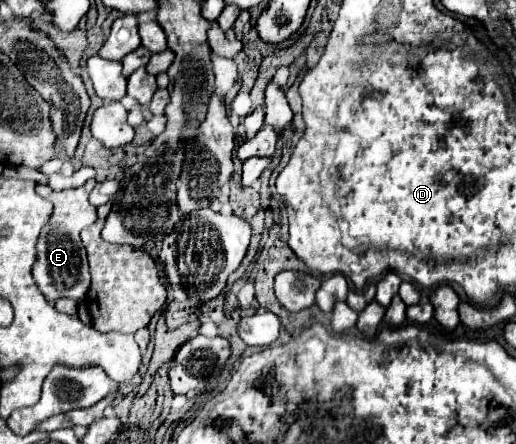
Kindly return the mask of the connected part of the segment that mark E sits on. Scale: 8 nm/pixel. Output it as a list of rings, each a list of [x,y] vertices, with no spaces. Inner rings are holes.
[[[89,179],[83,187],[67,189],[67,191],[53,191],[47,185],[35,187],[41,197],[53,203],[51,219],[45,223],[37,239],[37,261],[33,265],[33,277],[49,303],[55,303],[61,297],[83,301],[89,291],[89,285],[91,285],[89,263],[87,263],[87,255],[79,239],[79,233],[85,225],[93,225],[97,221],[97,211],[89,203],[89,193],[93,187],[95,187],[95,179]]]

